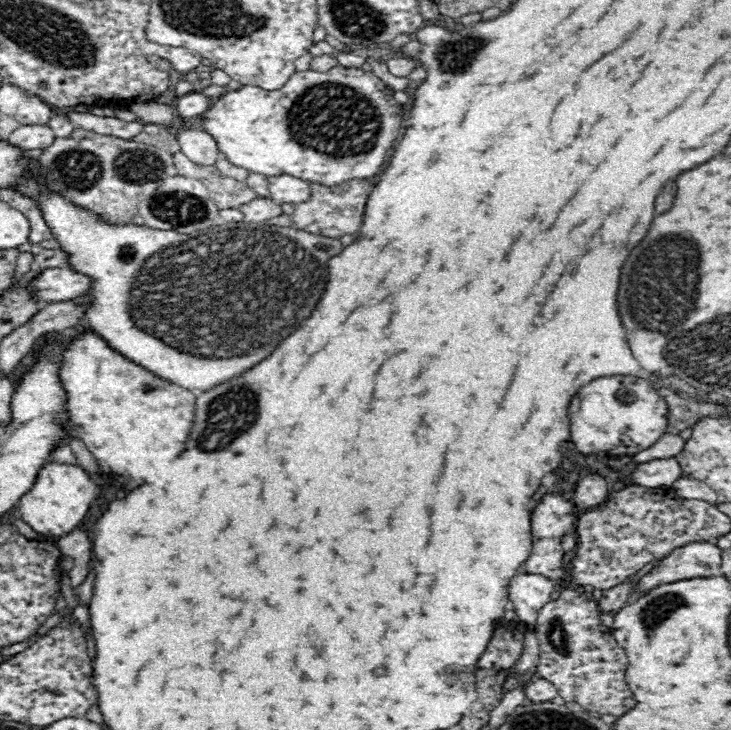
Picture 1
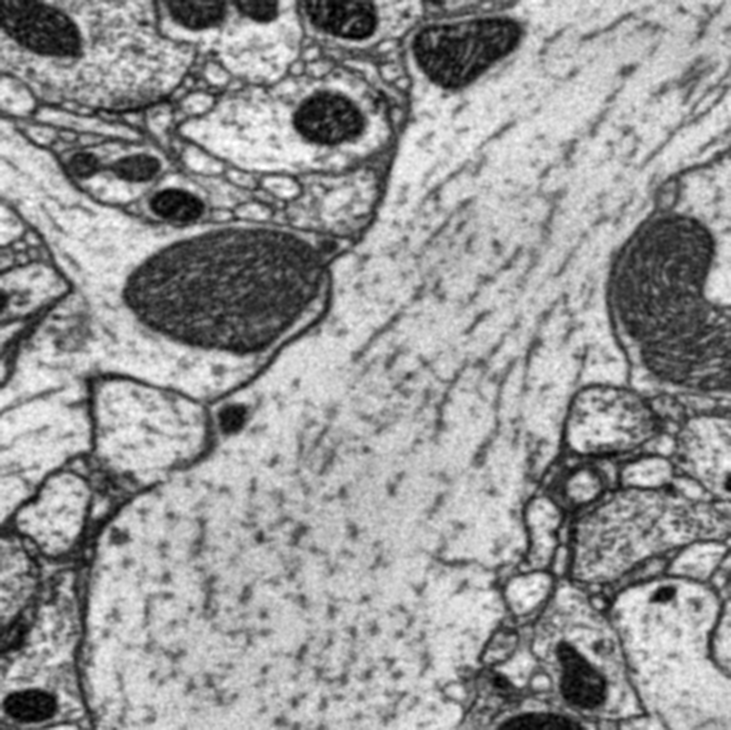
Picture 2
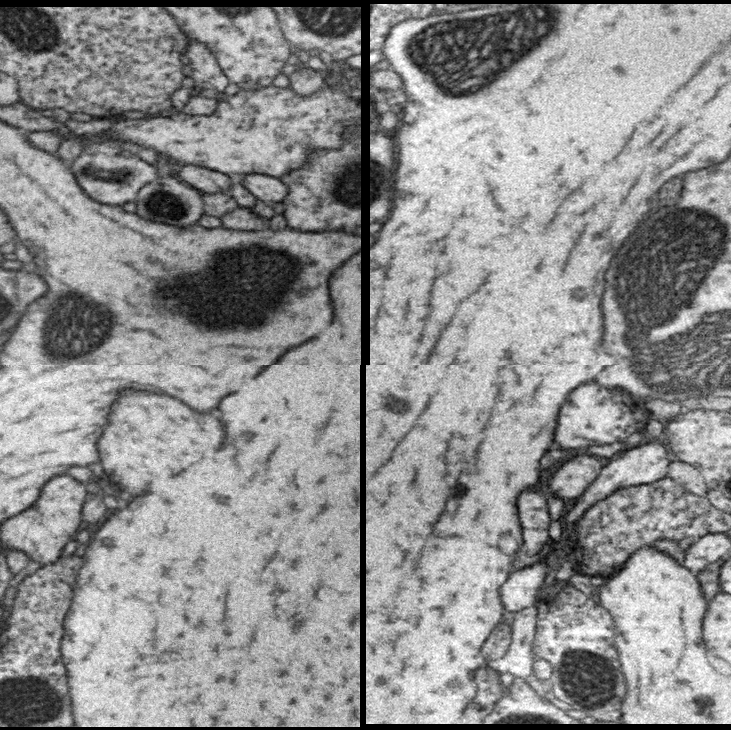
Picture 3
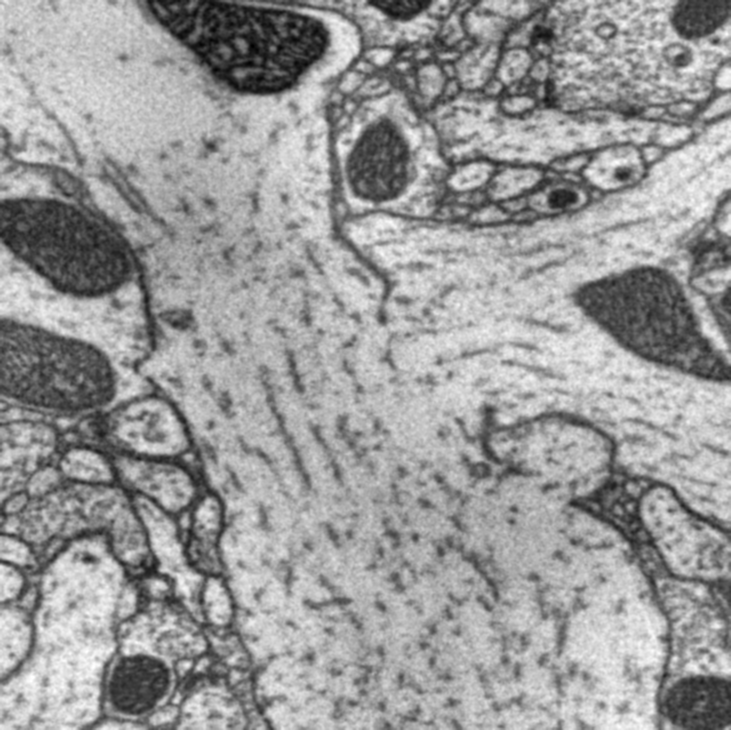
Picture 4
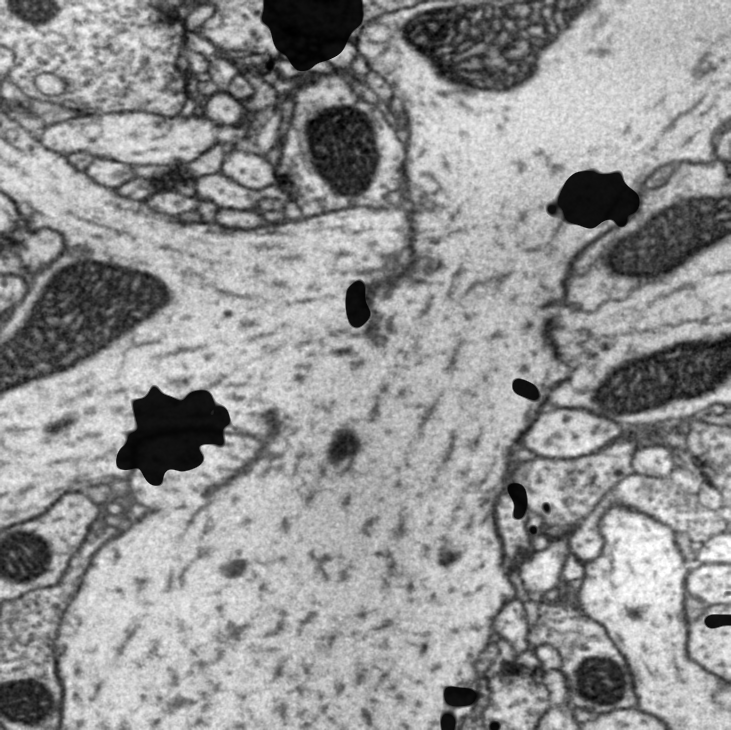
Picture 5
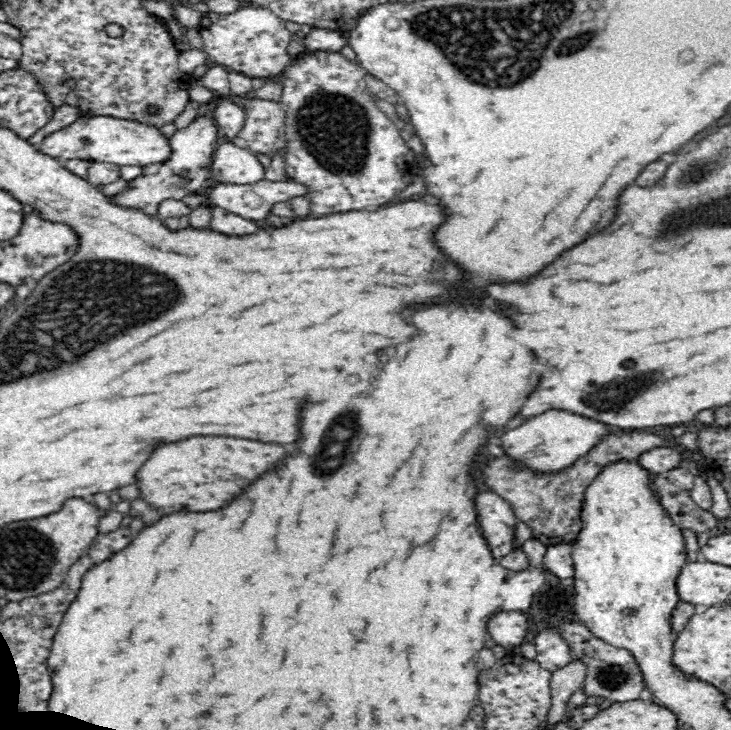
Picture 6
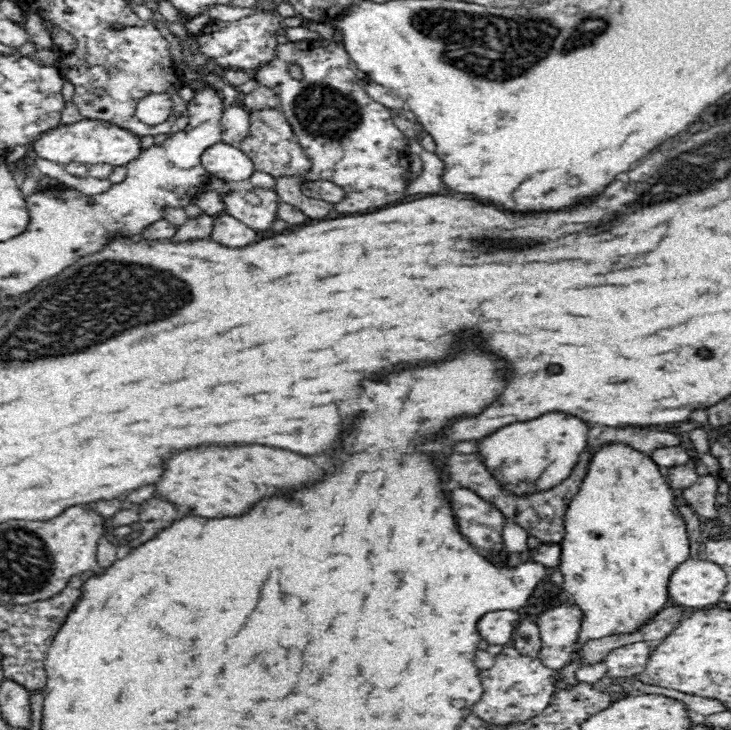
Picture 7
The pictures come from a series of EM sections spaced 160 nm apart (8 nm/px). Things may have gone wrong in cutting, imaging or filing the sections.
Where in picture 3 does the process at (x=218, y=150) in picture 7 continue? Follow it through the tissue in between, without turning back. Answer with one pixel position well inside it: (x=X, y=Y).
(x=264, y=187)

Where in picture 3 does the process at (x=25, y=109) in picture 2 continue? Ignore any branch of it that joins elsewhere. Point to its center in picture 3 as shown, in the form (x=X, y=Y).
(x=0, y=88)

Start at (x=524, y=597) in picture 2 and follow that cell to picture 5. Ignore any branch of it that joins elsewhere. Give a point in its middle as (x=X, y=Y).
(x=511, y=624)

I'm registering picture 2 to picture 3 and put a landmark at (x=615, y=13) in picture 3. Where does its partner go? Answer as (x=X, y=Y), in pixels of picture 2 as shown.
(x=611, y=9)

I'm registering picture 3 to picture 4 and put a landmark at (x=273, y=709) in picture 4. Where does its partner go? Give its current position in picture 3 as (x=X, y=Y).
(x=456, y=702)

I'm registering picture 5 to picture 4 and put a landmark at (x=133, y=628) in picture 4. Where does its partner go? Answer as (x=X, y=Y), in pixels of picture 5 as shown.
(x=597, y=628)

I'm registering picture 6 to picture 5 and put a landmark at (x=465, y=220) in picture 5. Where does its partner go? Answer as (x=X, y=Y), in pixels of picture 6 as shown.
(x=465, y=220)

